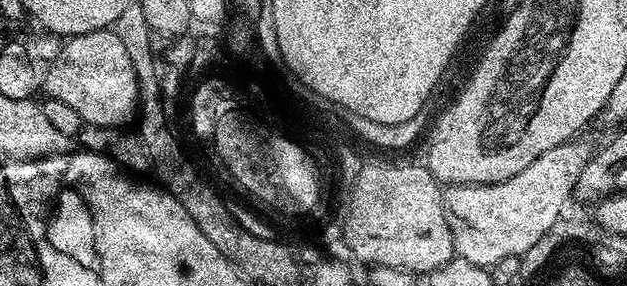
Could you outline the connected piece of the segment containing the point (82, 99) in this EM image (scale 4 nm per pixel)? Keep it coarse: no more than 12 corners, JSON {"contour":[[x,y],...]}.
{"contour":[[113,28],[69,38],[45,92],[86,125],[129,126],[138,80]]}

